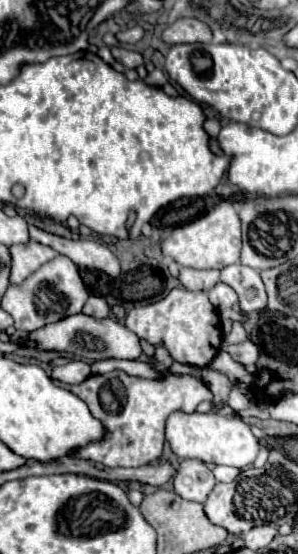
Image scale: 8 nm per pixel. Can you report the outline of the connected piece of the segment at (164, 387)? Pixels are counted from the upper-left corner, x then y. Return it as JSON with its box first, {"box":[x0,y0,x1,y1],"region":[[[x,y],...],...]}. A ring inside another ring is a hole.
{"box":[58,349,212,467],"region":[[[156,349],[156,359],[152,361],[152,365],[156,367],[156,371],[166,373],[162,381],[146,381],[146,379],[128,377],[126,373],[120,371],[112,371],[108,375],[90,375],[80,385],[58,383],[60,387],[80,397],[90,407],[90,413],[98,421],[102,421],[106,431],[106,437],[102,441],[94,441],[86,447],[78,447],[70,455],[78,459],[100,461],[102,465],[108,467],[140,467],[156,461],[164,449],[164,423],[168,415],[174,411],[192,413],[196,411],[196,405],[200,401],[212,399],[212,391],[208,389],[206,383],[190,375],[172,375],[168,371],[170,363],[172,359],[162,349]]]}

